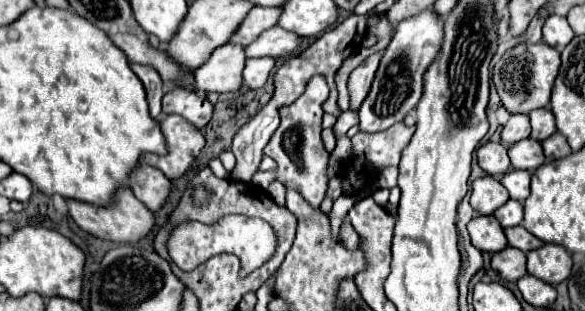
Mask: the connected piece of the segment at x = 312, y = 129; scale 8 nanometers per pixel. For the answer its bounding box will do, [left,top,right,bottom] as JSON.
[253,75,329,209]

